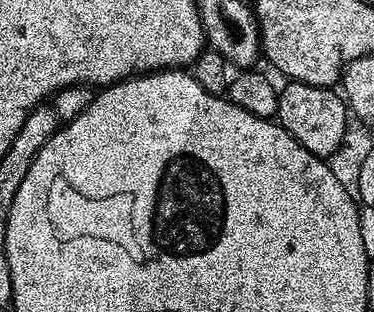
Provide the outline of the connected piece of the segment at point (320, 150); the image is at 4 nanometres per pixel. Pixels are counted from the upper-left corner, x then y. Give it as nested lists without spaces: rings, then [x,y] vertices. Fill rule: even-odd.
[[[284,83],[279,88],[279,111],[277,123],[285,129],[305,150],[314,156],[331,158],[347,136],[349,109],[344,97],[335,88],[322,88],[308,84]]]

